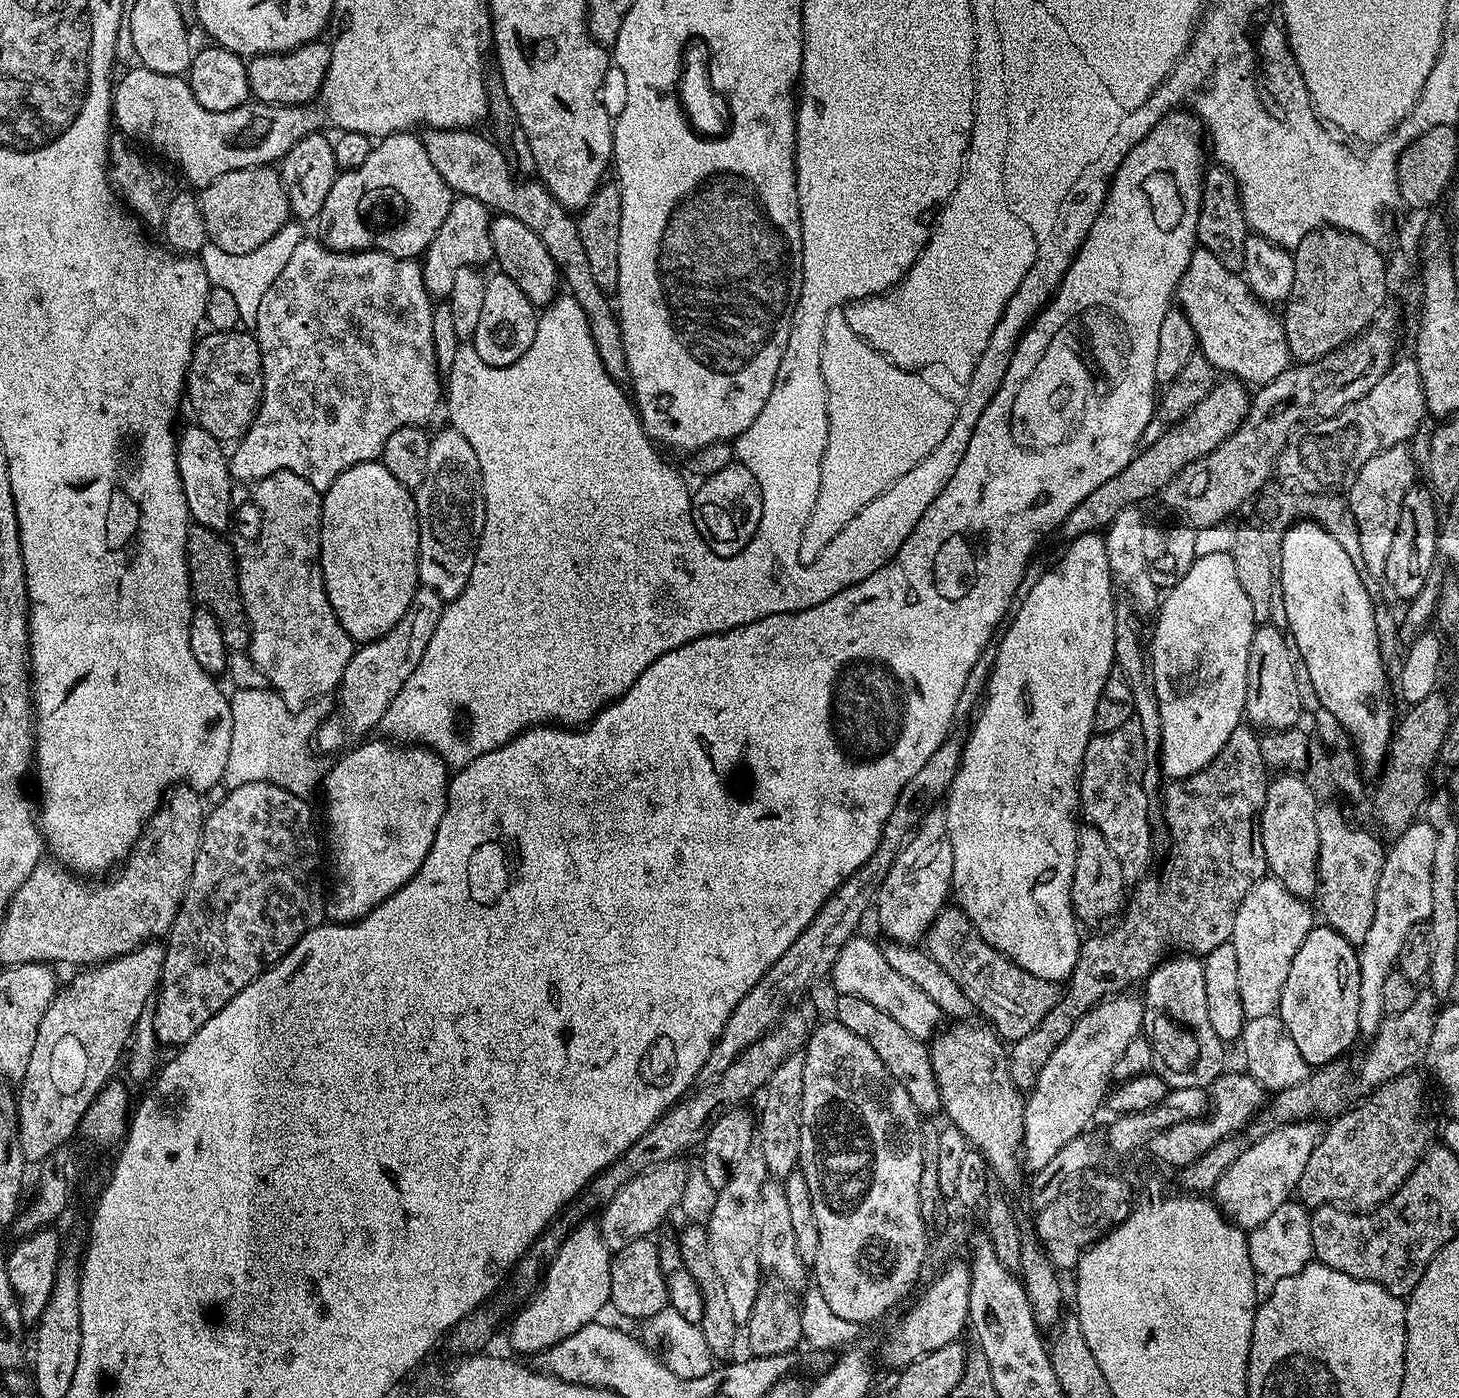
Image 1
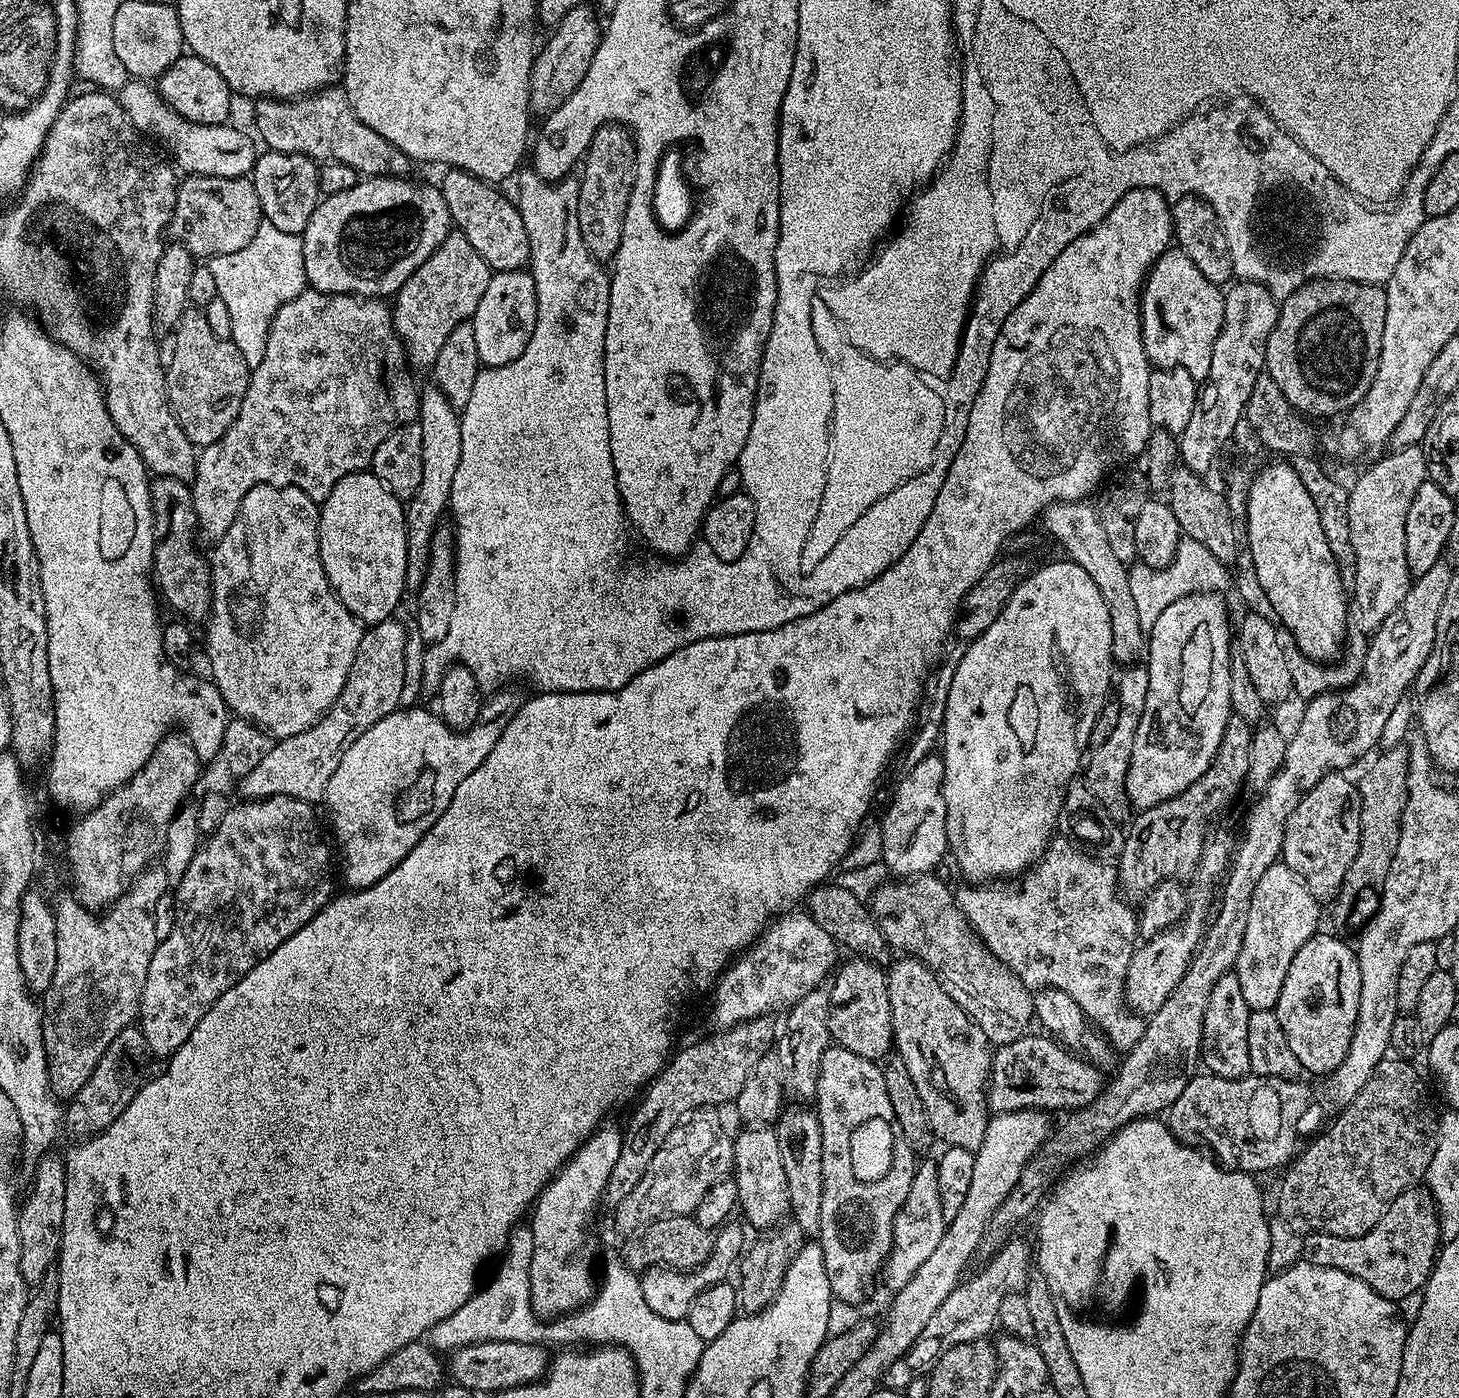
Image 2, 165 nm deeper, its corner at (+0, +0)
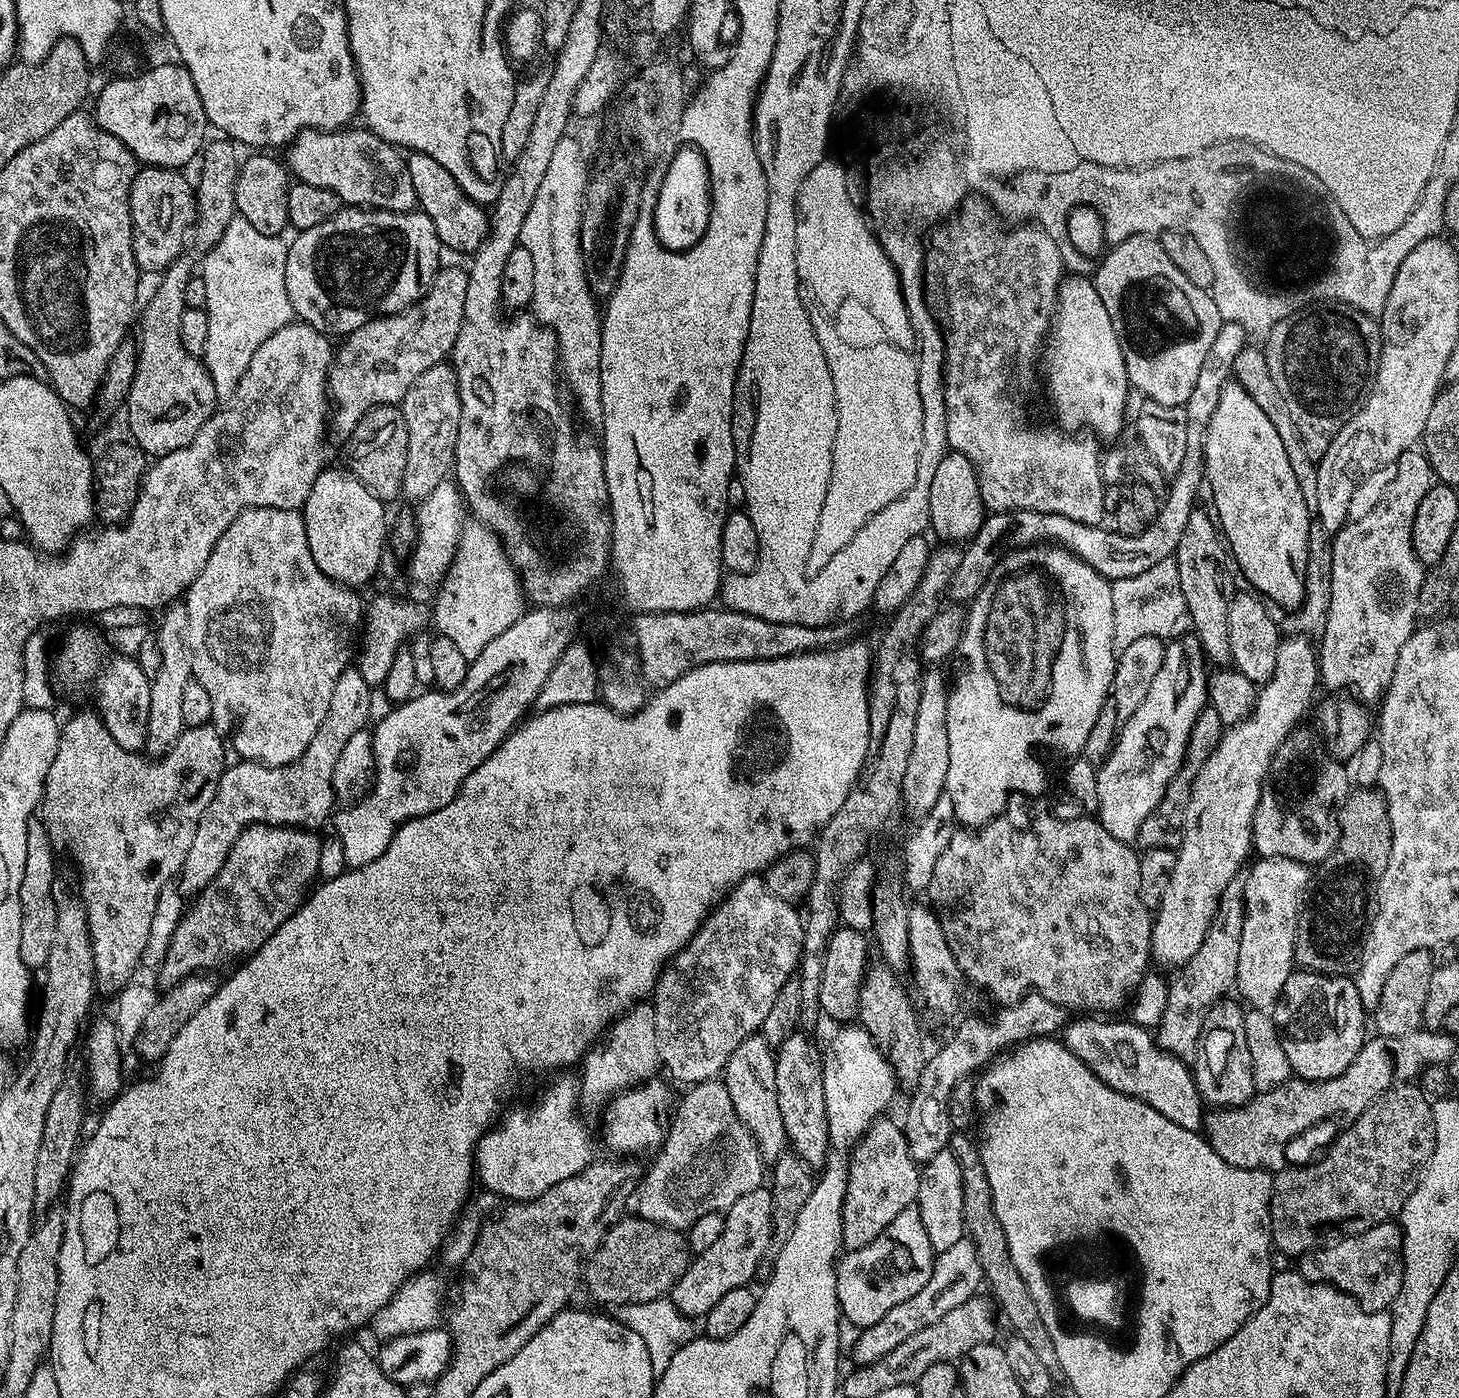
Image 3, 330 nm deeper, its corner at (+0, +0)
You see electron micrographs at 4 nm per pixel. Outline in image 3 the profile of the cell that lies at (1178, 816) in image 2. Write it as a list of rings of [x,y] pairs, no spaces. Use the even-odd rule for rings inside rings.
[[[1205,706],[1198,714],[1194,726],[1190,730],[1186,754],[1184,755],[1184,761],[1178,770],[1178,774],[1174,774],[1170,786],[1166,786],[1166,794],[1162,794],[1162,802],[1158,802],[1158,806],[1154,806],[1154,810],[1150,810],[1150,815],[1147,816],[1146,822],[1142,822],[1142,826],[1138,830],[1136,840],[1141,849],[1179,849],[1184,837],[1186,806],[1190,806],[1190,794],[1194,786],[1194,778],[1198,774],[1198,770],[1202,770],[1202,766],[1206,766],[1206,758],[1210,758],[1210,754],[1216,749],[1220,739],[1224,737],[1225,731],[1226,726],[1222,722],[1222,718],[1218,718],[1218,710]]]

